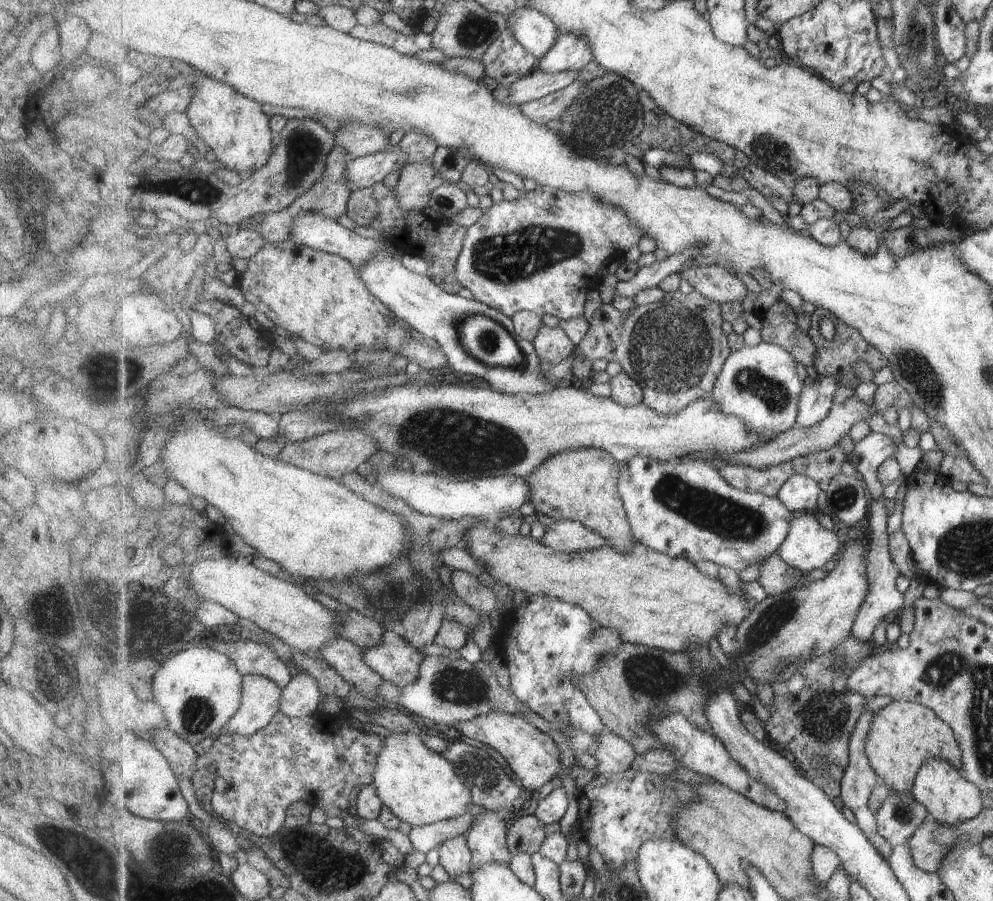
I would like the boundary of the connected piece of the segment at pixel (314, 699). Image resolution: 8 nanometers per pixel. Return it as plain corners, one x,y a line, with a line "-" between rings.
298,672
283,688
282,711
291,718
316,715
323,698
318,680
307,672

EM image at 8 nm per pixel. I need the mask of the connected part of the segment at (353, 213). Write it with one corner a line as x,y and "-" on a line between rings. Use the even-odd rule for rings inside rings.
383,181
352,192
348,208
346,214
356,225
371,226
382,231
386,239
402,254
411,252
425,259
429,265
427,275
447,292
459,294
461,284
457,280
455,270
459,255
463,250
465,236
467,236
467,227
449,220
433,219
424,213
407,212
401,206
401,200
397,198
397,194
385,186

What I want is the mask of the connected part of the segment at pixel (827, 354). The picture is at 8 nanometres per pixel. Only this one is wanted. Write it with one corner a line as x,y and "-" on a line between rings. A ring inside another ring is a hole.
815,308
810,318
810,326
807,330
809,338
813,340
813,344
817,346
817,360
815,360
814,368
816,372
821,376
835,376
839,382
847,384
847,387
854,389
855,386
861,384
861,378
855,374
855,368
861,360
869,362
869,366
877,372
881,368
885,368
890,364
890,360
879,350
875,348
874,344
867,342
859,330
855,330
852,326
847,326
843,320
838,316
832,315
829,310
821,310
821,308
-
823,319
831,320
835,326
835,336
831,340
825,340
819,332
819,322

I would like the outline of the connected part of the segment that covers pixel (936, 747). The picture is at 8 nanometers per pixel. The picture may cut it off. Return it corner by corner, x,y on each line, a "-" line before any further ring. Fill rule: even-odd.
892,699
886,707
875,712
866,752
873,770
882,778
882,782
894,791
904,793
912,790
919,770
931,758
945,760
960,771
963,768
963,752
954,728
943,722
934,710
904,700

